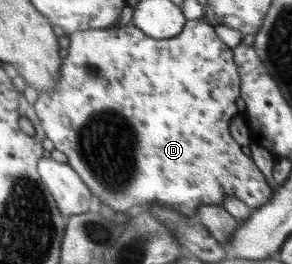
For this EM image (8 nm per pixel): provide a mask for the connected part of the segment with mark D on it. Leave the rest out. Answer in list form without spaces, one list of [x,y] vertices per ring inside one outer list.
[[[200,18],[188,19],[183,30],[176,37],[168,39],[154,39],[147,36],[132,23],[124,27],[74,32],[68,37],[70,39],[68,56],[61,61],[56,86],[52,88],[52,92],[42,92],[33,107],[46,137],[52,141],[58,151],[67,155],[67,164],[89,187],[94,195],[95,205],[108,205],[112,211],[126,211],[128,207],[134,207],[140,203],[144,207],[147,207],[146,203],[150,203],[150,207],[152,207],[152,203],[158,203],[158,205],[166,203],[166,206],[178,209],[184,215],[195,218],[198,208],[204,205],[222,206],[224,197],[236,197],[253,210],[268,204],[274,195],[272,187],[266,182],[266,178],[254,164],[252,157],[246,156],[242,152],[241,145],[238,145],[229,133],[228,123],[234,116],[240,114],[236,108],[236,99],[240,97],[240,77],[233,59],[233,49],[218,38],[213,25],[202,22]]]

